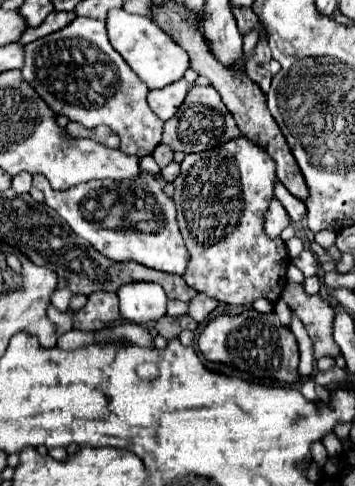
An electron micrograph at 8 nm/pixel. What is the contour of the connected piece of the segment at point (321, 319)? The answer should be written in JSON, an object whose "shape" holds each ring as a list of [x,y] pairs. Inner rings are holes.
{"shape":[[[286,282],[280,300],[284,300],[302,320],[312,344],[314,360],[322,356],[338,356],[338,346],[332,338],[332,306],[320,294],[308,294],[302,284]]]}

